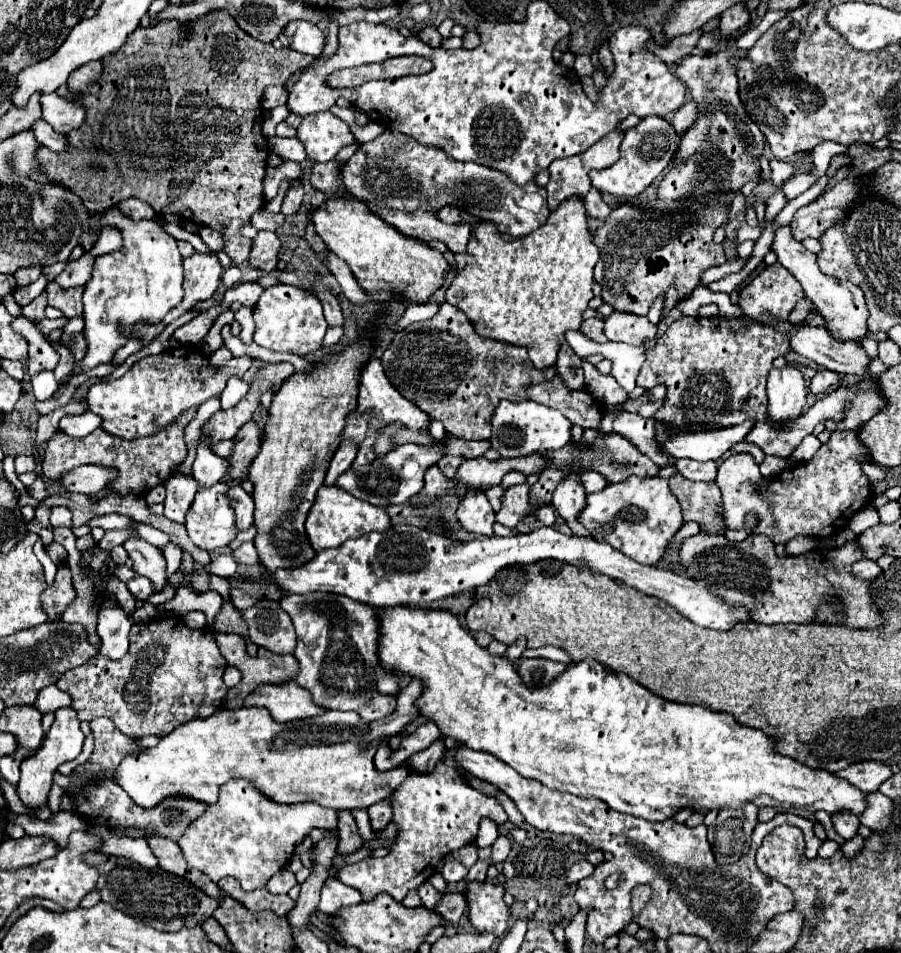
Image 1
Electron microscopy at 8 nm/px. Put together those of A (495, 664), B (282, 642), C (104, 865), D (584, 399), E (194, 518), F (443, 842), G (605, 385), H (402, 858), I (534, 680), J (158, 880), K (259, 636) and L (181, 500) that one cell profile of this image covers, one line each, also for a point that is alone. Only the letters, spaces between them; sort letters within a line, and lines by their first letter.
A
B K
C J
D
E
F H
G
I
L

